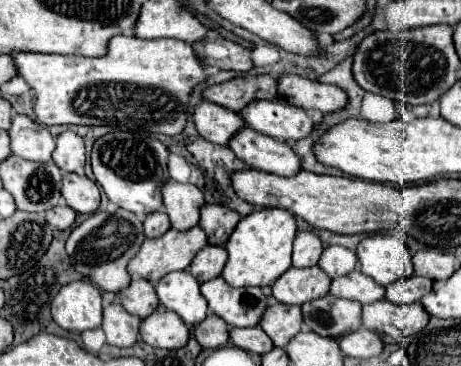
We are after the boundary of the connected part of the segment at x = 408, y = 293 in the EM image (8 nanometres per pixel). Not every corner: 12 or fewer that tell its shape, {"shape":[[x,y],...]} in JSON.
{"shape":[[419,275],[385,287],[385,299],[399,305],[427,295],[433,281]]}

